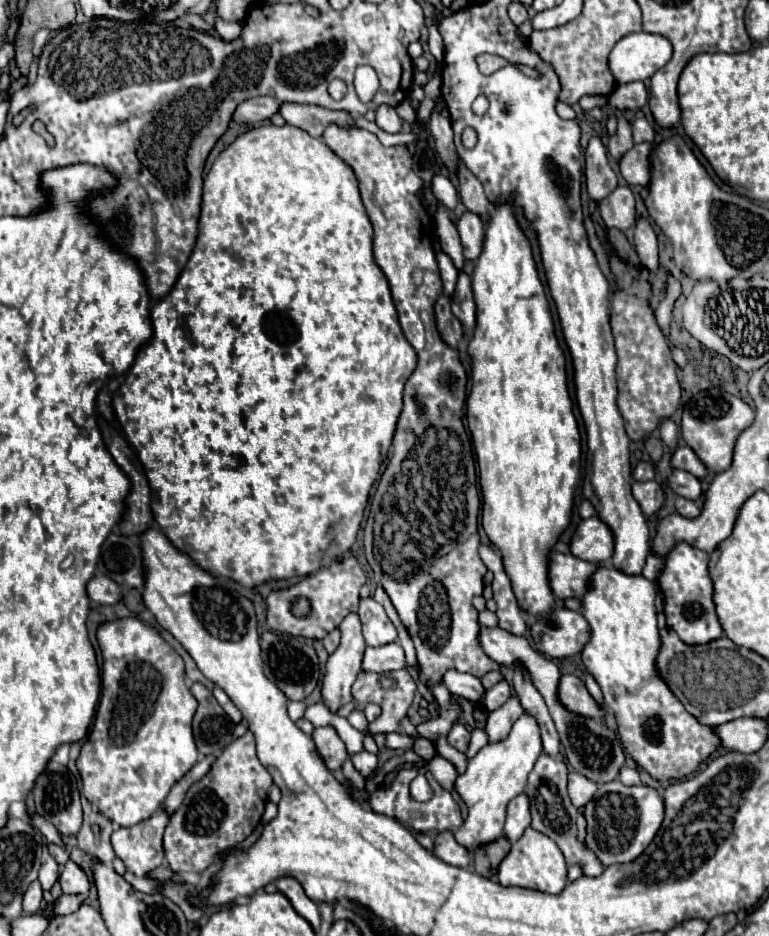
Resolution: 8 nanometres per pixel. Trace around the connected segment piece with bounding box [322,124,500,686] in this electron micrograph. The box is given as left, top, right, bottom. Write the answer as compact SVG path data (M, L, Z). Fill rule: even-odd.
M330 124L324 130L322 140L358 176L362 202L374 226L374 258L390 282L402 332L418 354L418 366L404 386L404 408L392 440L394 454L370 502L366 536L372 538L372 544L364 544L366 558L374 570L374 578L390 596L402 624L412 636L420 662L420 680L426 686L440 682L444 668L456 668L458 672L484 676L492 670L500 670L500 666L494 660L488 660L478 644L478 610L472 606L472 598L482 594L482 578L488 568L478 558L478 536L474 536L478 528L480 496L476 488L472 444L462 424L468 378L458 358L458 350L450 348L440 338L436 328L434 304L442 294L442 280L432 250L432 218L424 208L424 180L412 172L412 154L406 146L386 148L368 130L338 128L336 124Z

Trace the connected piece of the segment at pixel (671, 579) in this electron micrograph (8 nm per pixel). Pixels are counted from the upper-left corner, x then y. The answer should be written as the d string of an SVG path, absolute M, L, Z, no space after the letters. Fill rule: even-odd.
M678 542L664 556L664 572L658 580L664 594L664 614L668 626L686 644L708 644L724 636L720 620L714 606L714 582L708 574L708 554L690 546L688 542Z

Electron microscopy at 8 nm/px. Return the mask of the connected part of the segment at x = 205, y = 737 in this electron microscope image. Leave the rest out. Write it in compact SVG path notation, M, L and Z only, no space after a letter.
M192 684L192 694L198 700L198 710L194 714L192 732L196 746L200 754L220 754L234 738L234 722L228 718L228 714L222 710L222 706L216 702L212 692L204 684Z

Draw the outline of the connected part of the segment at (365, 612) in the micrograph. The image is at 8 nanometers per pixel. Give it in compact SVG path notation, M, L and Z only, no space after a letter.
M362 598L358 614L364 626L364 638L368 646L382 646L398 638L394 624L390 622L384 608L374 598Z

